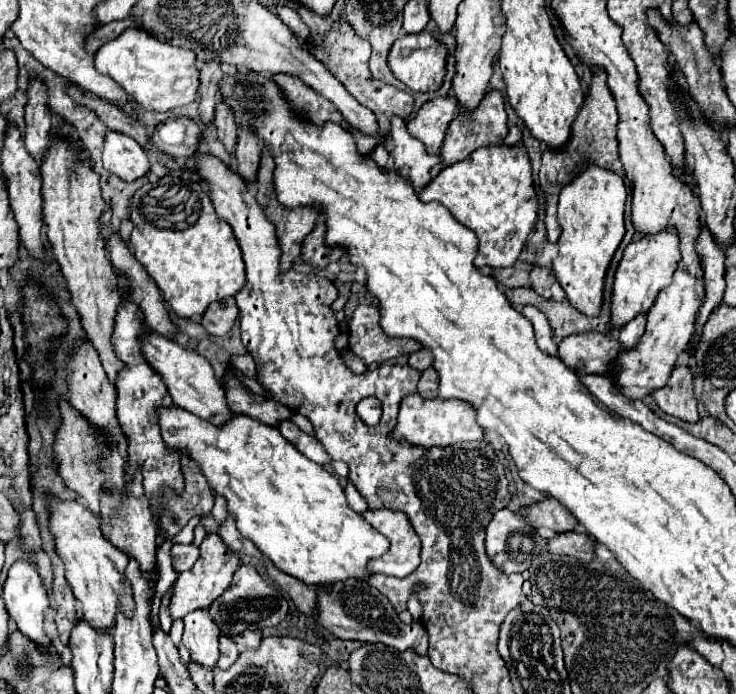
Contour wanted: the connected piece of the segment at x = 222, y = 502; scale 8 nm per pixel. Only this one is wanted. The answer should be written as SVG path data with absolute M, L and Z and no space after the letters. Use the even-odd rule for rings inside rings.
M214 492L214 500L216 500L216 502L214 502L214 508L212 508L212 514L214 514L216 522L222 524L222 520L226 518L226 512L228 512L228 508L226 508L226 498Z

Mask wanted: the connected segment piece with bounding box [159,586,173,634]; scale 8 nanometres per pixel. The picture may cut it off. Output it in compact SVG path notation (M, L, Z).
M173 586L169 589L169 591L162 598L161 607L159 610L159 620L160 620L161 628L167 634L169 633L171 625L172 625L172 619L169 615L169 610L168 610L168 606L169 606L172 593L173 593Z

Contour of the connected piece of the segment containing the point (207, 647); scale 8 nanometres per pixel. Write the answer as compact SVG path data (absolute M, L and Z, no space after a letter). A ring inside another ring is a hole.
M196 610L184 616L182 644L190 650L194 662L208 668L216 668L218 636L220 636L220 628L210 618L208 610Z

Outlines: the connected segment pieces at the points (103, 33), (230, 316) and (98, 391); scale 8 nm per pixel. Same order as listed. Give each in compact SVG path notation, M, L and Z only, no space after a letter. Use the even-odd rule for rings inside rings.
M124 18L124 20L116 20L110 24L104 24L96 30L96 34L92 34L92 38L86 42L86 50L88 52L96 52L100 46L104 46L106 42L110 42L112 38L118 38L124 30L128 28L136 28L138 22L134 18Z
M224 298L224 300L212 302L212 306L208 306L206 314L202 316L202 326L212 336L224 336L232 330L236 318L238 318L238 306L236 306L234 298Z
M90 342L82 344L70 358L68 362L68 390L70 390L70 404L74 406L74 410L78 410L92 426L96 426L98 430L102 430L110 442L114 446L118 444L126 444L126 434L116 418L116 386L108 380L102 364L100 364L100 358L98 358L98 352L96 348L92 348Z

